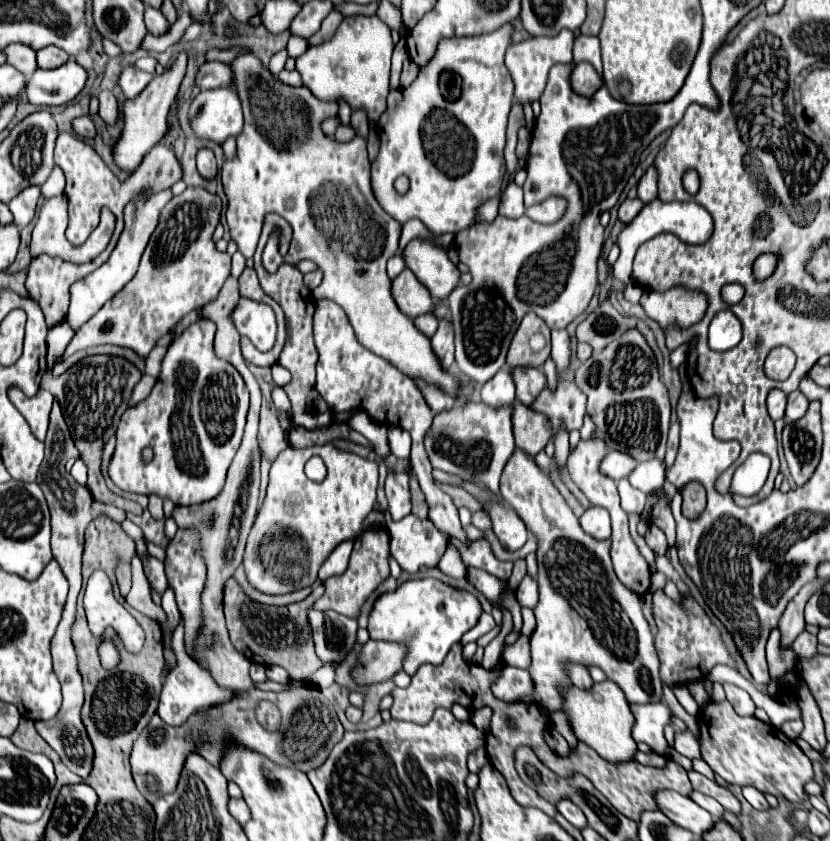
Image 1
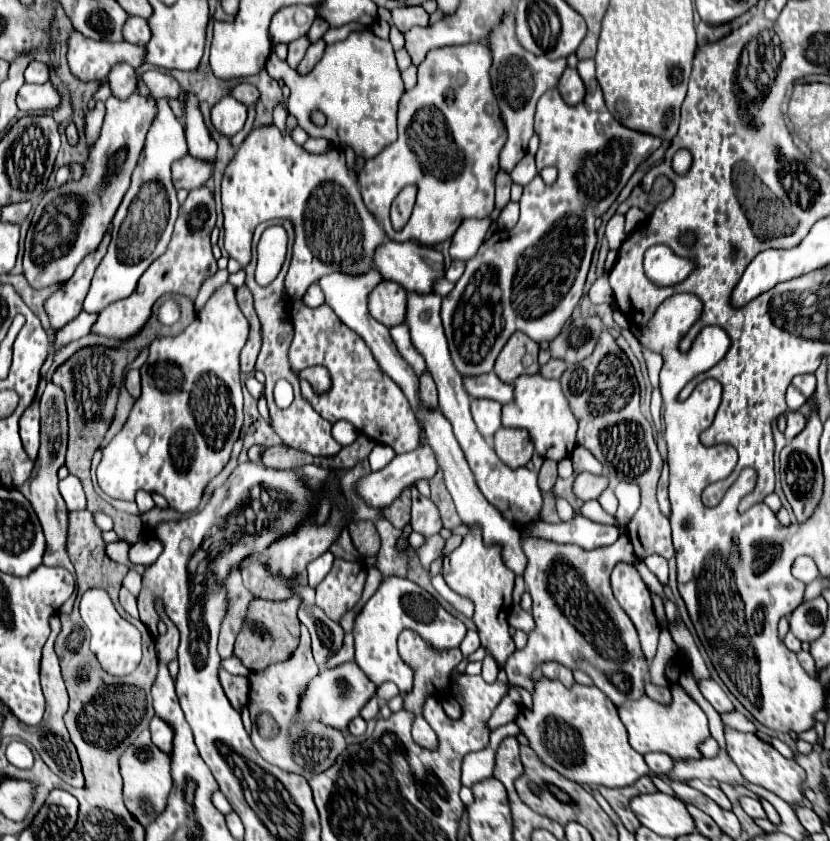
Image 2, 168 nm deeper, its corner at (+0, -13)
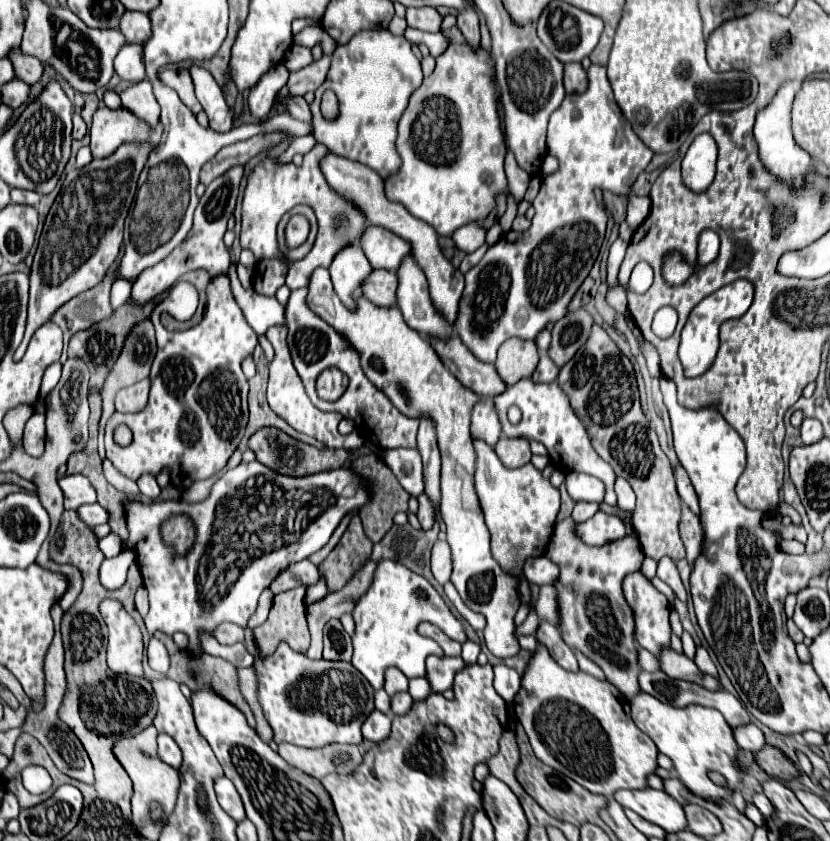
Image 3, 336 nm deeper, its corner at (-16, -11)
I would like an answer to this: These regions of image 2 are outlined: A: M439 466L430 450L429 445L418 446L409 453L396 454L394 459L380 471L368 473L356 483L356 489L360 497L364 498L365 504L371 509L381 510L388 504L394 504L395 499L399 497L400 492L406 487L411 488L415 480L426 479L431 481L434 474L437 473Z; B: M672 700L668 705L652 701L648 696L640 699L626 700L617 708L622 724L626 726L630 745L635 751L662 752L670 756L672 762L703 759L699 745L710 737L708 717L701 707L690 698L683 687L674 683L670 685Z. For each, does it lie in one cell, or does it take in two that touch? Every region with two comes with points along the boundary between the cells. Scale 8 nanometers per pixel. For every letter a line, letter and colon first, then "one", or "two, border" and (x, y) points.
A: one
B: one

